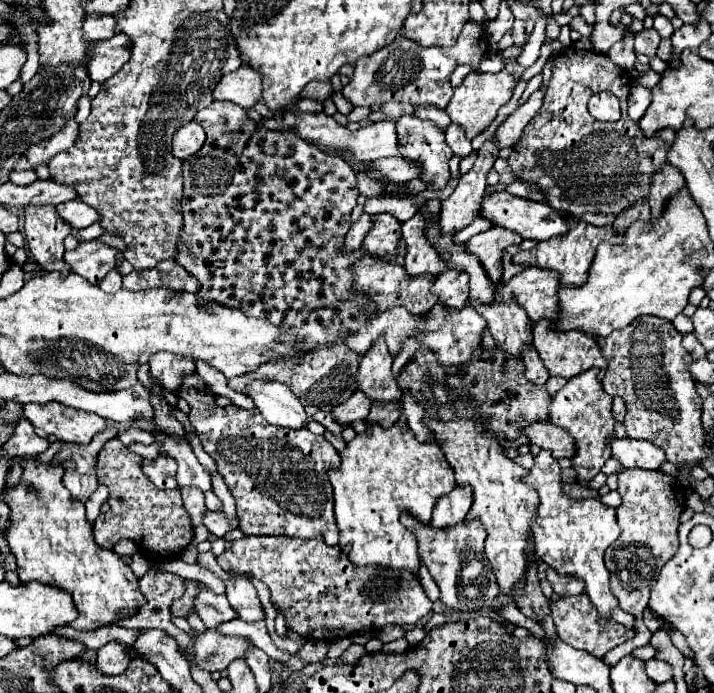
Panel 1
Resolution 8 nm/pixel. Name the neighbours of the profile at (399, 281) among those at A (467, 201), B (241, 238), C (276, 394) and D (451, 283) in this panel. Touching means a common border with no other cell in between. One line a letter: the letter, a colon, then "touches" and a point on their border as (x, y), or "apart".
A: apart
B: touches (360, 291)
C: apart
D: touches (431, 292)

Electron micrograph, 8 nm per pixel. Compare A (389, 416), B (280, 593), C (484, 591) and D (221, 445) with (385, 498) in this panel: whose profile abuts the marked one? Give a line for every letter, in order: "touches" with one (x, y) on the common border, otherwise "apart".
A: touches (380, 425)
B: touches (378, 564)
C: touches (410, 529)
D: touches (333, 496)

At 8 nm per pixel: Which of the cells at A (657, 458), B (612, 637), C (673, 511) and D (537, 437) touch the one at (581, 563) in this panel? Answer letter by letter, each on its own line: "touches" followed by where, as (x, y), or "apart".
A: apart
B: touches (605, 616)
C: touches (608, 569)
D: touches (551, 453)

